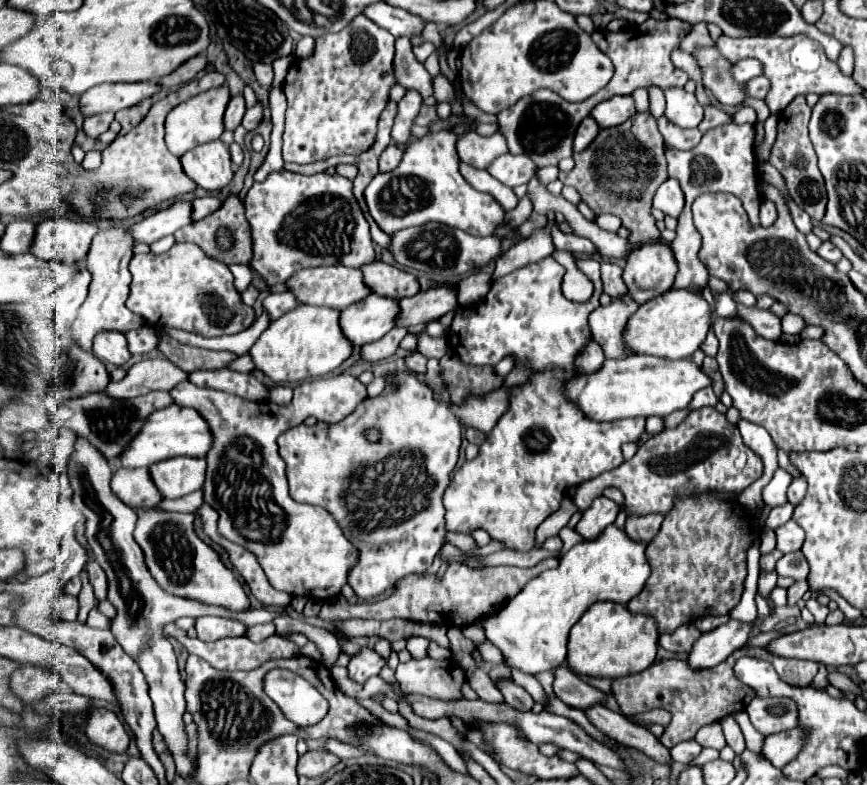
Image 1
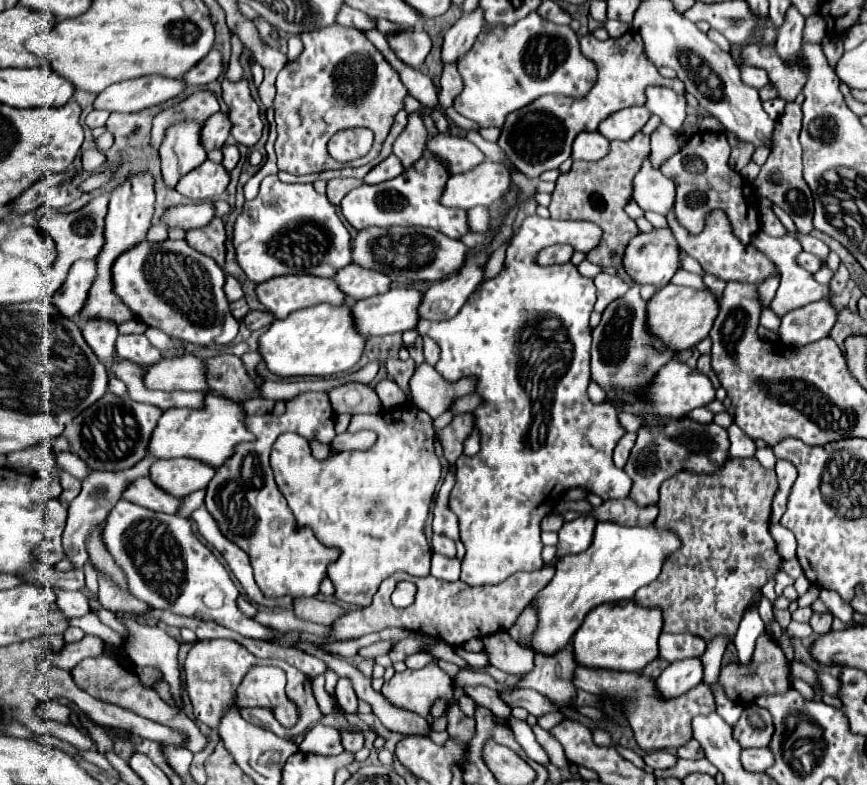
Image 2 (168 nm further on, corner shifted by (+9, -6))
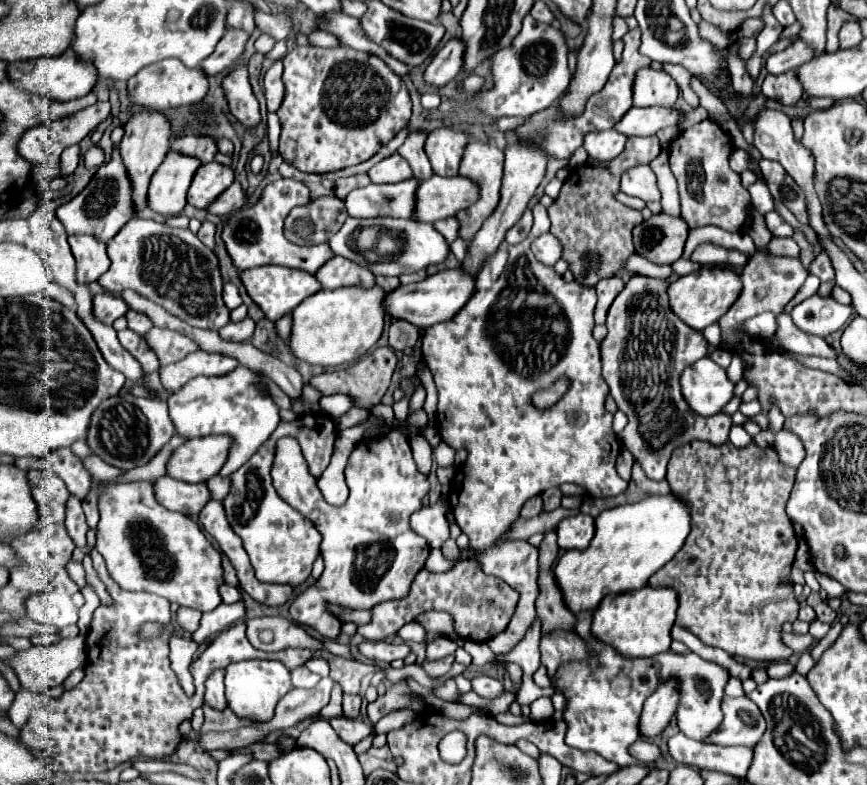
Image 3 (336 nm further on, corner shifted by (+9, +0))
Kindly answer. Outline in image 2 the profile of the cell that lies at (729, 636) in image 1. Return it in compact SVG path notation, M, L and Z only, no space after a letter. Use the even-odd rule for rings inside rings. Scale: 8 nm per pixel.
M685 658L669 664L655 680L661 698L677 698L703 680L703 664L699 658Z

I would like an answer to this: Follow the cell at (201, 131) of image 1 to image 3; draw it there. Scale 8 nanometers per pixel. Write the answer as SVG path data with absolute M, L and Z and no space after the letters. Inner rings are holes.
M169 150L163 164L151 178L147 192L147 206L161 216L175 216L183 210L187 188L201 162L193 156Z

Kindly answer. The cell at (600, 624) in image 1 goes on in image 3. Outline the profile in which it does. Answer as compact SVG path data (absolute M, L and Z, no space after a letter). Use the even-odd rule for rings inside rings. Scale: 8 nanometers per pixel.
M641 588L633 594L613 594L605 596L597 610L593 612L591 634L615 648L625 658L651 658L655 654L667 652L671 638L669 630L675 622L677 594L673 588Z

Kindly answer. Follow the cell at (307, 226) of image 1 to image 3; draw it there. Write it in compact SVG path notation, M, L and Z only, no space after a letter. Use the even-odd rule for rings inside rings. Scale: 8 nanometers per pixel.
M279 178L275 182L269 182L257 200L257 204L243 208L235 212L225 228L223 228L223 240L227 246L227 252L233 260L233 264L243 272L249 268L257 266L267 266L267 264L279 264L287 268L301 268L309 274L315 274L329 258L333 258L333 250L327 244L317 244L317 246L295 246L291 244L285 234L283 234L283 222L287 214L299 204L305 206L311 202L309 188L303 182L297 180L287 180Z

